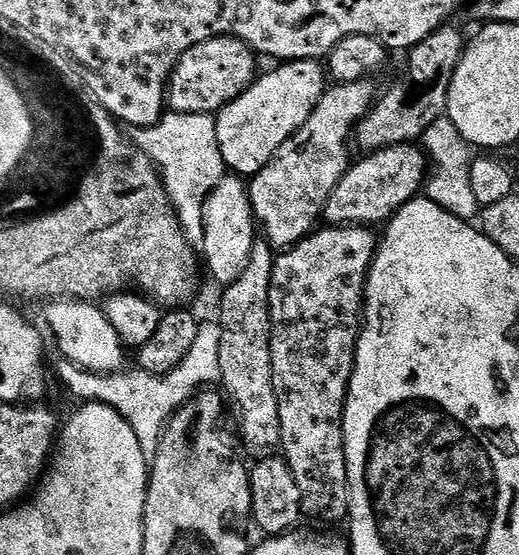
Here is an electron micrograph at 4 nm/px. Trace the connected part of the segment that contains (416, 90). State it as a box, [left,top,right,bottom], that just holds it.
[353,22,465,154]

